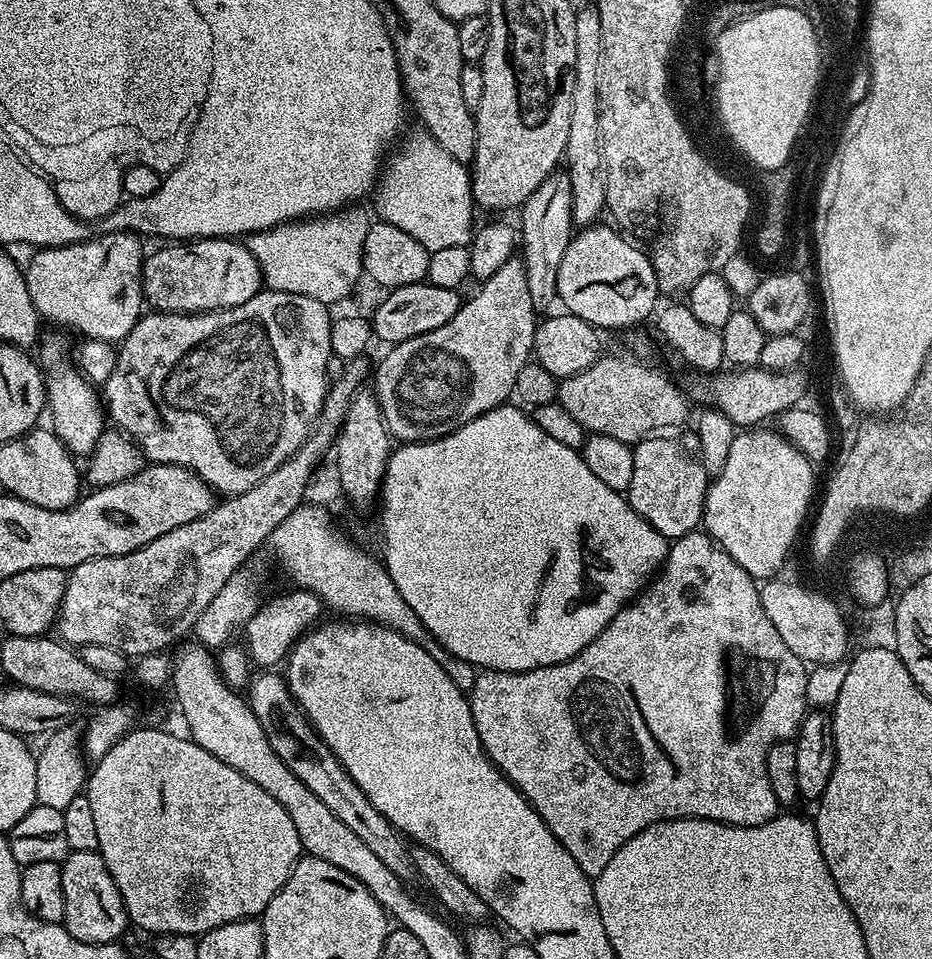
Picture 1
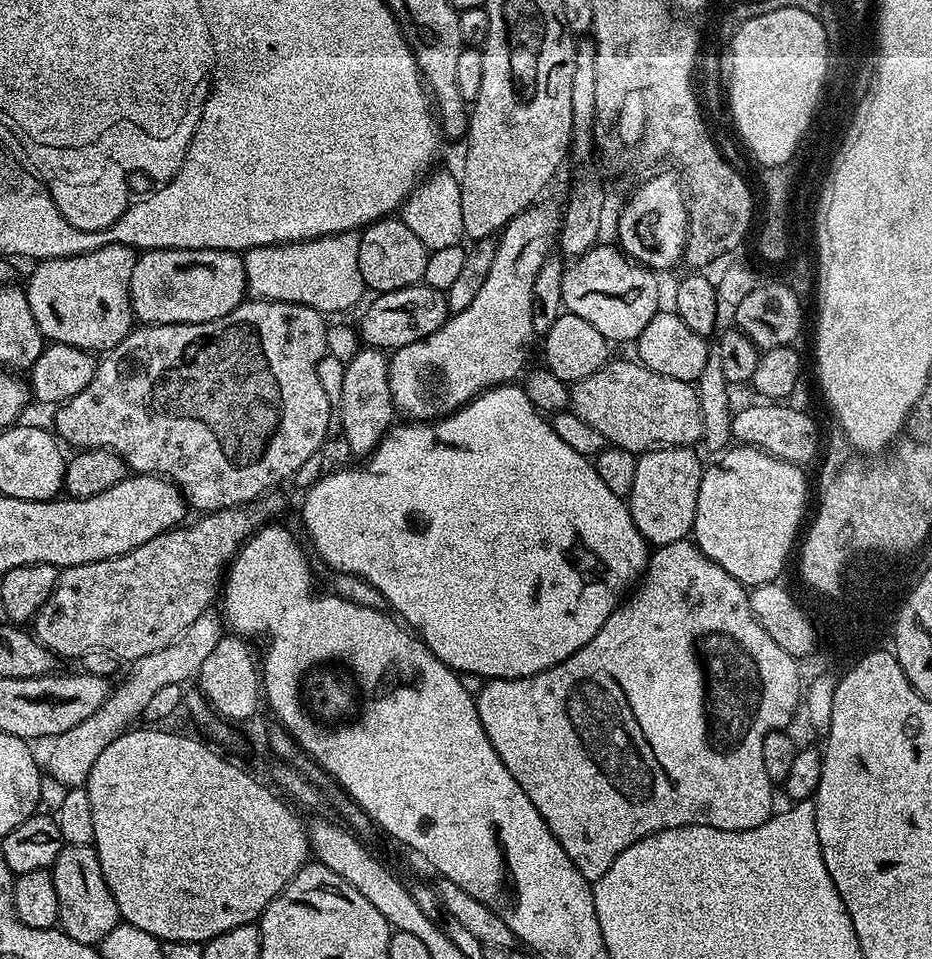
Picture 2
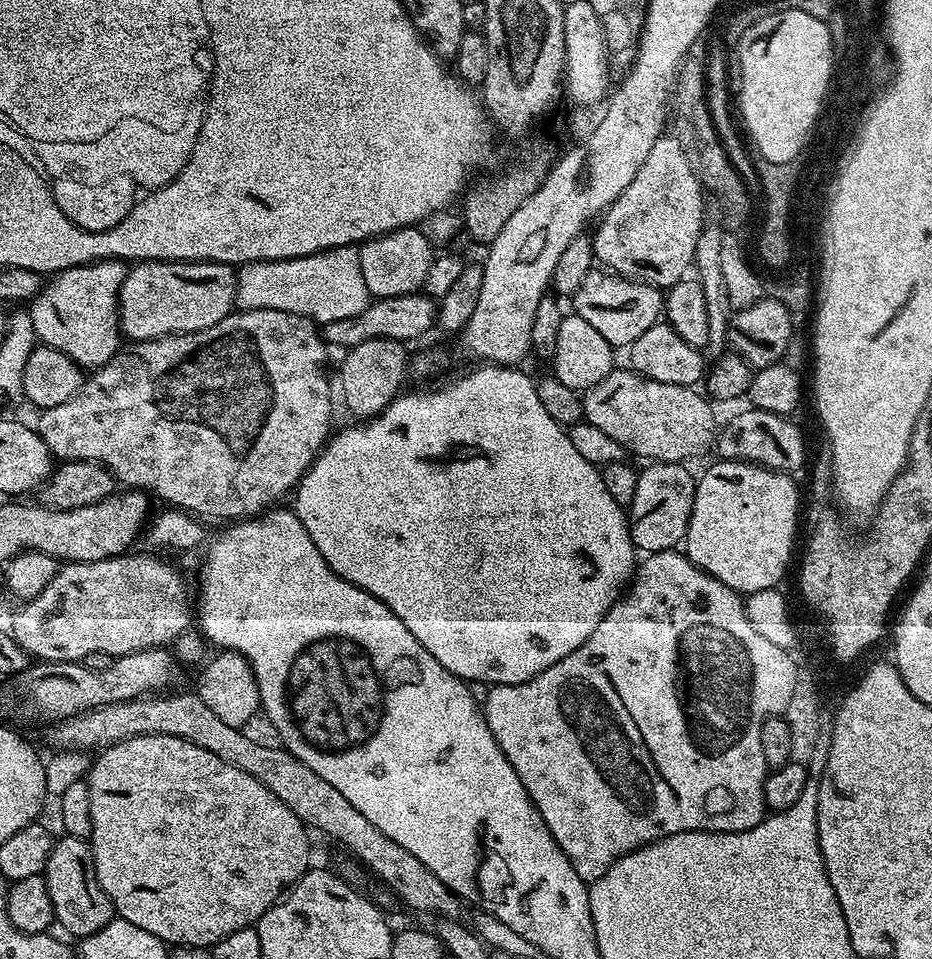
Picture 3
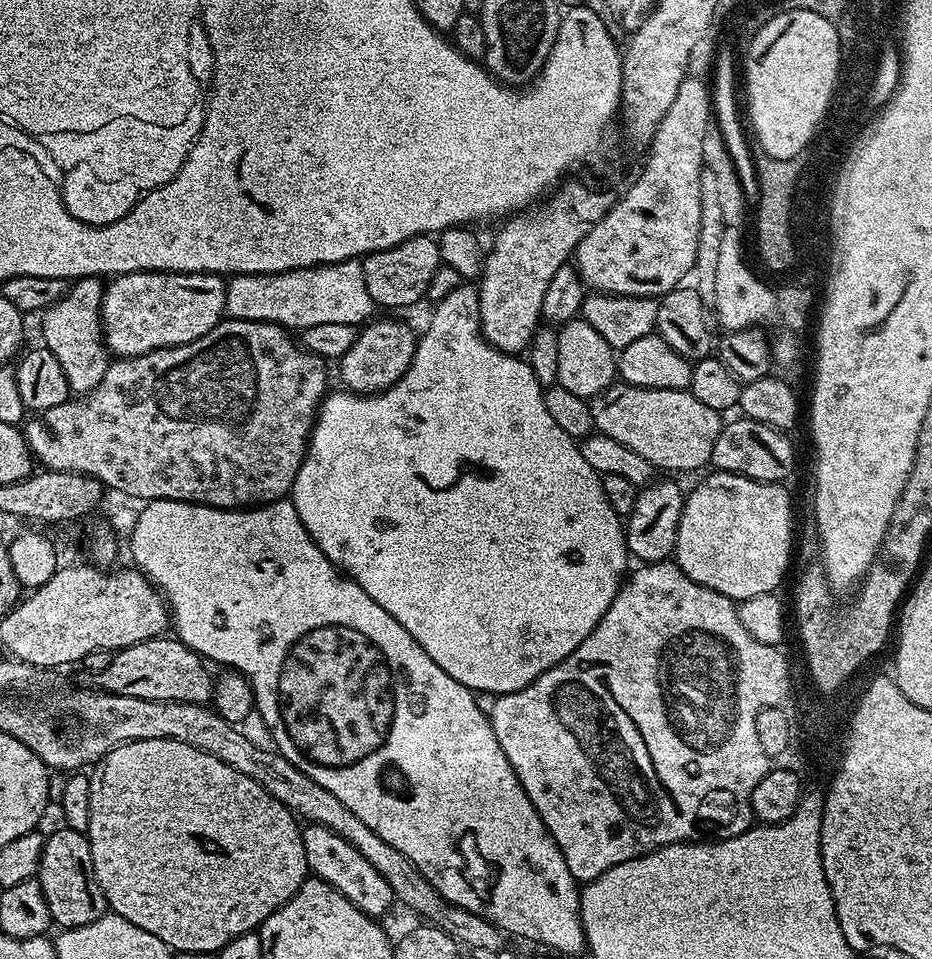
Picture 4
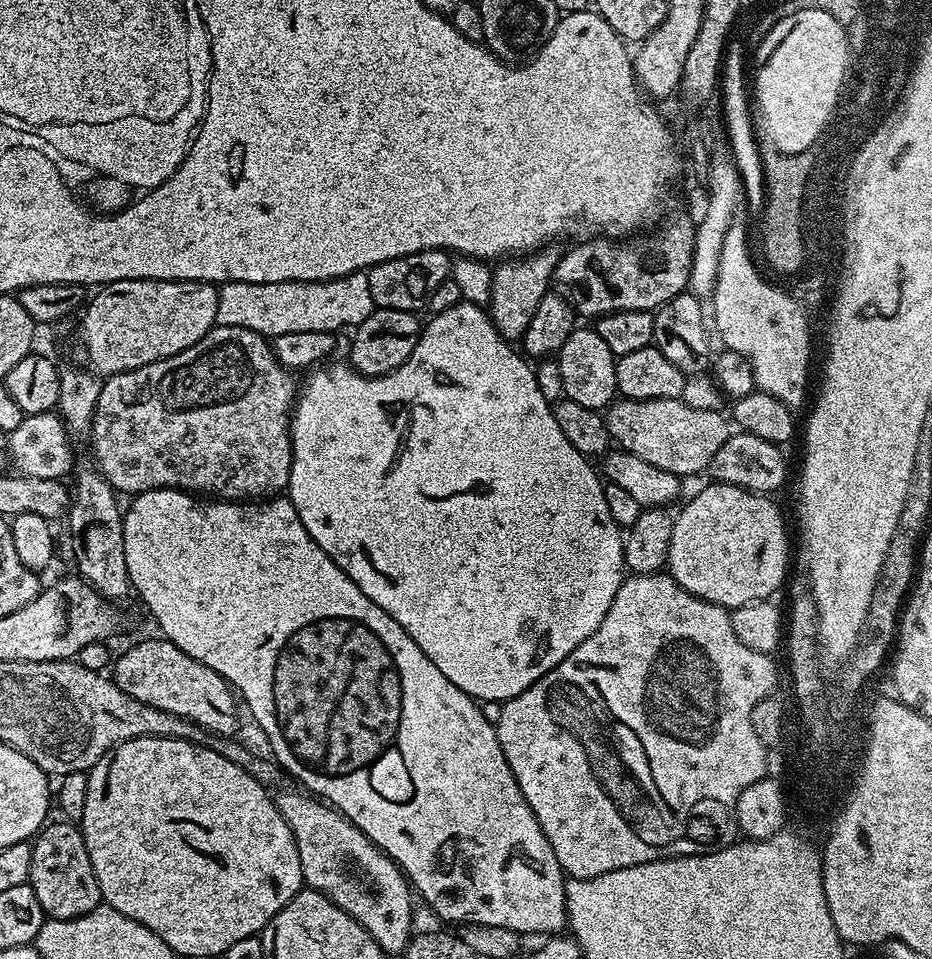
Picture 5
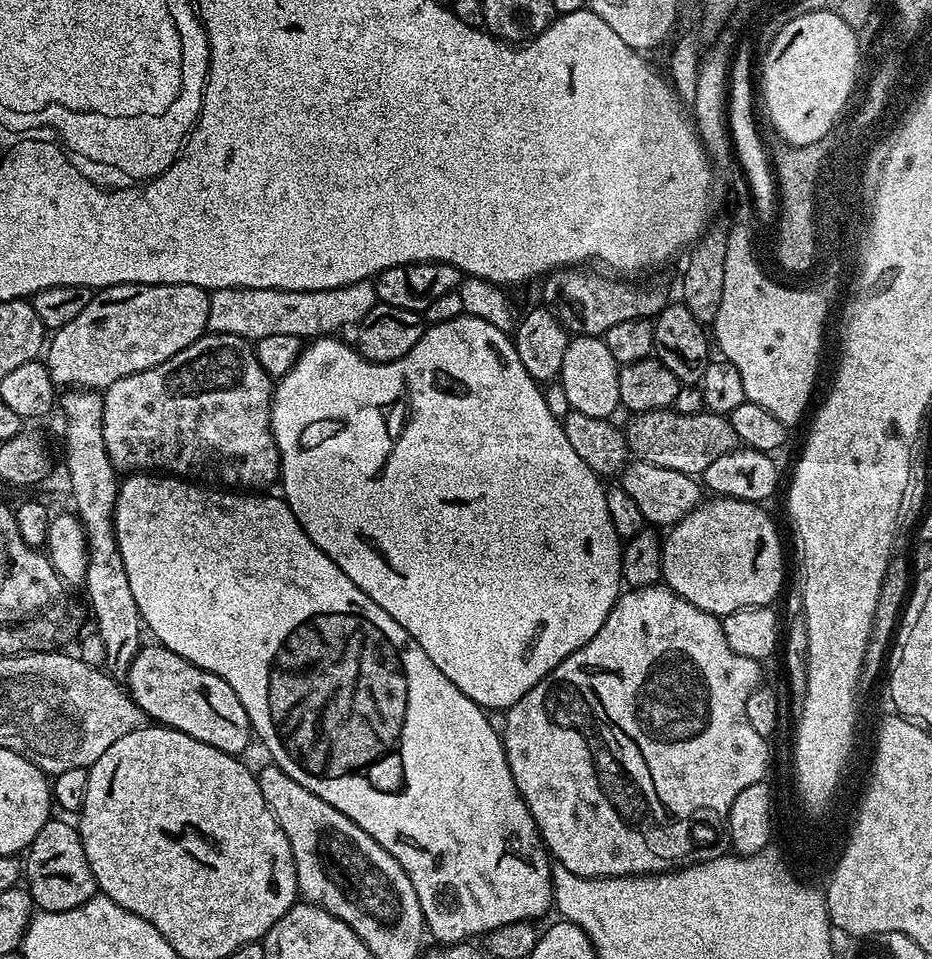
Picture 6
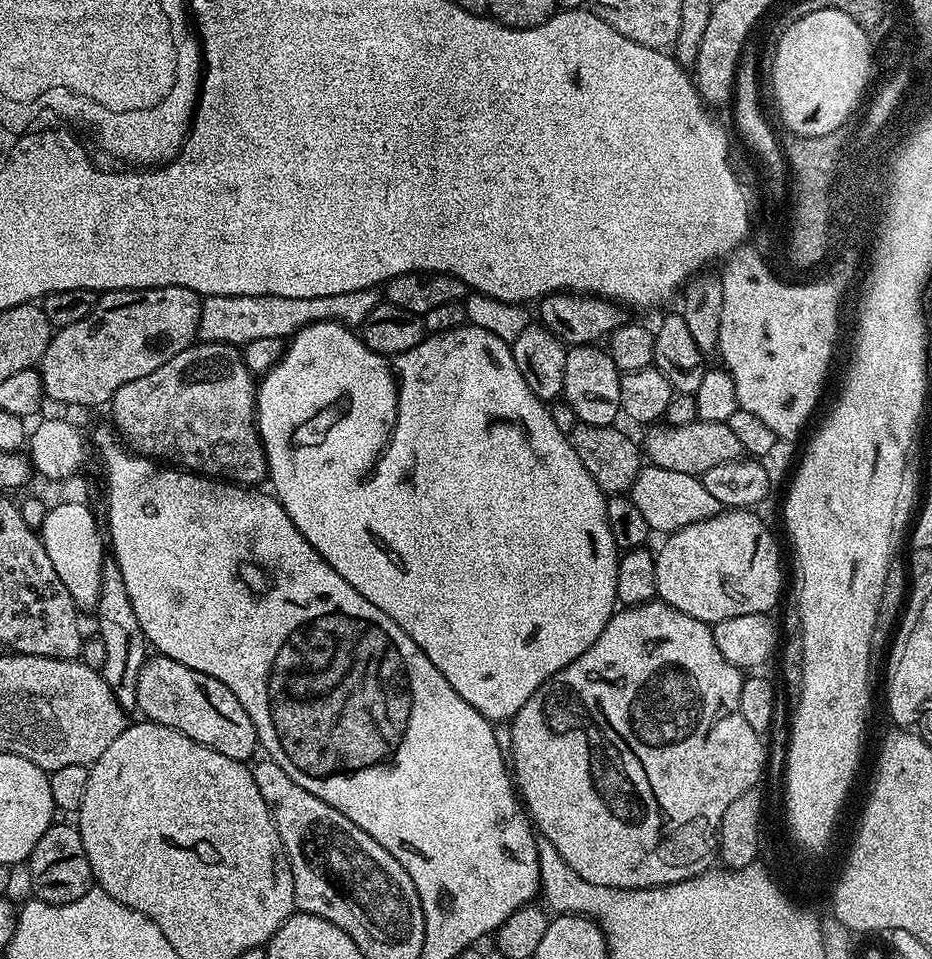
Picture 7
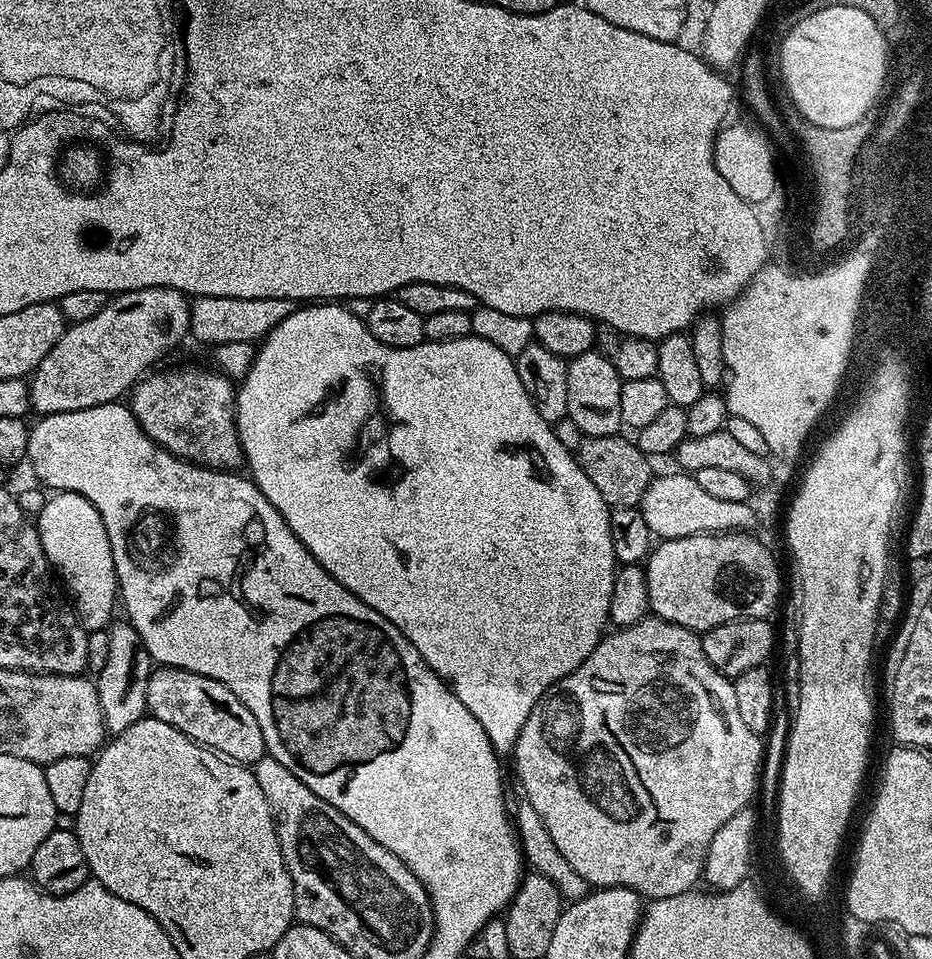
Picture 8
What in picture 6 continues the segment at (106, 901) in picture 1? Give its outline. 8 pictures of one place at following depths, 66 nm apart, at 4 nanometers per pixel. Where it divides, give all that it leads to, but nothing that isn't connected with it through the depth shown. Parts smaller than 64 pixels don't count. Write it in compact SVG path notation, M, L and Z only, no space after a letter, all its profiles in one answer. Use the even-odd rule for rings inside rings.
M50 818L38 830L34 842L26 849L26 891L32 896L33 905L42 912L74 910L82 902L97 895L96 879L90 870L86 850L82 846L77 825Z

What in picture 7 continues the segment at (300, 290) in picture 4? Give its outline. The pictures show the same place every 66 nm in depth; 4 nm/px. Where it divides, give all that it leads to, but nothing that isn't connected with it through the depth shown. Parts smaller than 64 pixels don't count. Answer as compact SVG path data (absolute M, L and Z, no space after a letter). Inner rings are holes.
M376 288L354 290L350 294L330 294L326 298L278 298L277 296L205 296L200 301L197 337L206 344L235 344L243 346L254 338L284 340L296 335L300 328L319 320L333 320L335 324L359 326L381 303L382 296Z

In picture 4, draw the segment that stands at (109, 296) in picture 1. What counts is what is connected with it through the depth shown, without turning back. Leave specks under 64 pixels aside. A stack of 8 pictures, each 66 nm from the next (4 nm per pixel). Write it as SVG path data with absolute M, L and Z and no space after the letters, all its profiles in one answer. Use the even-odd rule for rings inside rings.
M84 276L69 287L68 293L57 304L50 306L39 317L43 347L49 348L66 374L68 391L83 394L94 390L106 374L110 363L108 345L104 343L104 323L100 307L106 284L99 276Z

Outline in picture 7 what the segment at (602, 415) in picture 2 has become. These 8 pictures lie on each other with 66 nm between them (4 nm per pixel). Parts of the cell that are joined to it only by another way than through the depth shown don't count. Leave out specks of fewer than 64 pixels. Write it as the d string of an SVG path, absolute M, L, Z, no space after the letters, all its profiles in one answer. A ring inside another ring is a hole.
M695 420L684 426L652 426L642 439L642 452L651 463L666 470L678 470L678 474L701 476L713 466L722 466L722 462L739 460L745 455L742 442L738 442L734 430L726 422L706 422Z

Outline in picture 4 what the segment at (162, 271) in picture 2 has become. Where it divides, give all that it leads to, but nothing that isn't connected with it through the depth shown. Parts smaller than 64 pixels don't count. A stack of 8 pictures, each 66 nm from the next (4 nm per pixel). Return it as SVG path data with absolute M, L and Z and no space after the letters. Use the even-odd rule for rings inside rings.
M131 272L107 281L100 317L104 323L104 343L113 357L141 356L159 348L177 348L179 344L194 342L214 330L226 313L225 277L215 272Z

